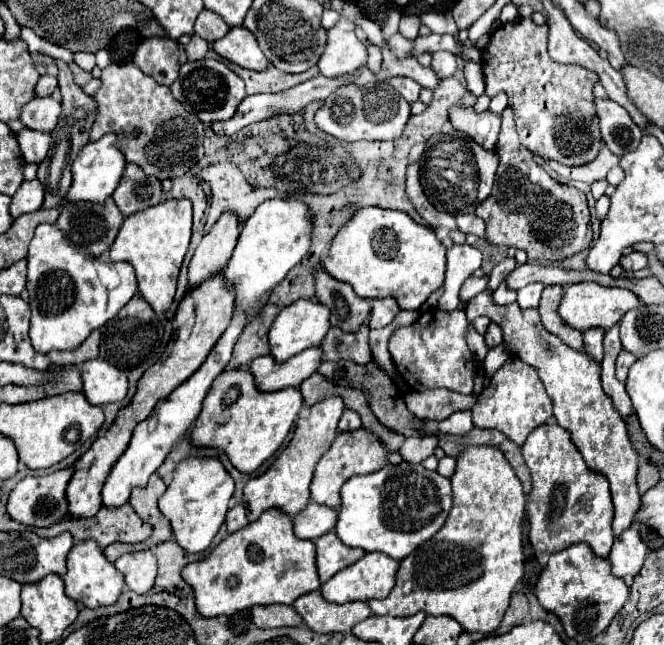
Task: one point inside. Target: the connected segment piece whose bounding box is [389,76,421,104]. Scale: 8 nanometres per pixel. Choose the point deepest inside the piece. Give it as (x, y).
(409, 88)

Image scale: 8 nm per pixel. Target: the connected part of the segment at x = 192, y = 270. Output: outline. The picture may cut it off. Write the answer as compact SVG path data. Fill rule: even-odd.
M225 210L213 228L203 236L197 246L193 260L189 264L189 286L201 284L207 276L223 270L237 244L237 234L241 234L241 220L235 212Z

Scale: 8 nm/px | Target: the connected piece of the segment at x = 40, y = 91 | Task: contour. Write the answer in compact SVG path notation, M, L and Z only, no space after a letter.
M41 76L37 86L35 86L35 92L37 92L37 96L51 96L55 88L57 88L57 78L53 78L53 76Z

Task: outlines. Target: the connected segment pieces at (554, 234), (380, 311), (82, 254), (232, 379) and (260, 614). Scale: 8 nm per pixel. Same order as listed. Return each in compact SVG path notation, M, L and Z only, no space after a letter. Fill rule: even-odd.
M505 108L501 114L501 132L495 148L499 156L499 170L491 196L475 210L487 224L487 240L493 246L513 246L527 252L529 262L555 262L591 244L591 220L587 198L573 186L553 180L537 162L533 154L517 142L513 110Z
M381 298L381 300L371 300L373 312L371 312L371 322L369 328L379 328L379 326L387 326L393 322L393 318L399 314L399 306L393 298Z
M39 224L29 246L27 290L31 304L31 342L37 352L75 350L85 338L117 316L137 292L129 262L109 262L75 246L55 224Z
M227 370L209 390L203 408L191 428L191 444L197 448L219 448L243 474L255 472L285 442L297 412L303 406L299 388L261 394L249 370Z
M273 604L273 606L255 606L253 622L259 628L281 628L281 626L301 626L303 618L293 610L293 606Z

